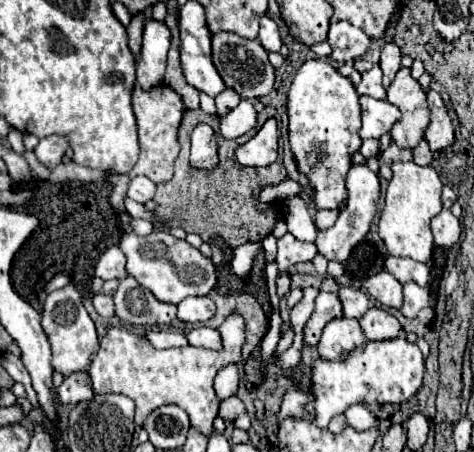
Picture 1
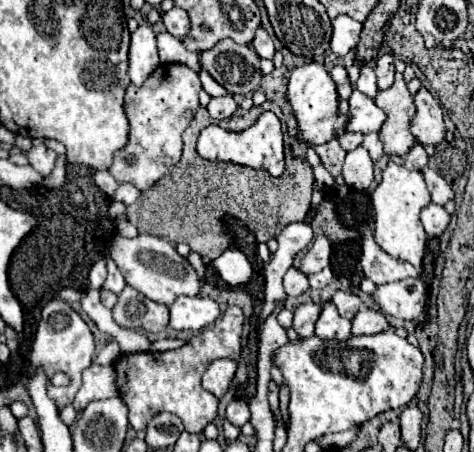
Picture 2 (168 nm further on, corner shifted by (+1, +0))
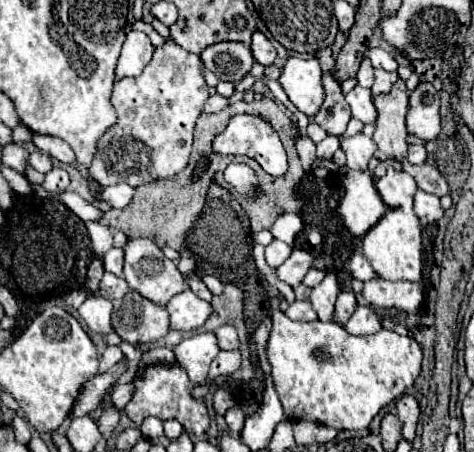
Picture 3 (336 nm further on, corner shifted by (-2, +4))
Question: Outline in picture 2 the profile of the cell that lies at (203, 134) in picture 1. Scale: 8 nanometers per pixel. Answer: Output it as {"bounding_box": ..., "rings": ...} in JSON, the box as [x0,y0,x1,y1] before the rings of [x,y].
{"bounding_box":[196,112,284,176],"rings":[[[262,112],[256,124],[244,132],[226,132],[216,124],[204,128],[198,136],[196,152],[206,160],[222,160],[222,162],[234,162],[250,168],[262,168],[268,170],[272,176],[280,176],[284,172],[282,130],[280,130],[280,120],[274,112]]]}

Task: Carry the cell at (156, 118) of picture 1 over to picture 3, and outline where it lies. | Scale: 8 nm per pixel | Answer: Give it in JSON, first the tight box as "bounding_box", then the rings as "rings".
{"bounding_box":[89,40,209,188],"rings":[[[171,40],[155,48],[153,60],[145,66],[145,70],[139,76],[121,78],[115,82],[111,104],[117,110],[117,122],[99,138],[95,160],[89,166],[89,178],[93,178],[101,186],[127,182],[131,188],[137,188],[147,182],[159,178],[173,178],[175,174],[179,174],[187,166],[193,142],[193,128],[199,114],[203,112],[207,98],[209,98],[209,86],[203,78],[203,64],[199,56],[179,48]]]}

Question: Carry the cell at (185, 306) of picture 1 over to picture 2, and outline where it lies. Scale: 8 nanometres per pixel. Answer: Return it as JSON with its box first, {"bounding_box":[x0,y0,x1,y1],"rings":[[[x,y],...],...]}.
{"bounding_box":[170,296,220,330],"rings":[[[178,296],[170,306],[170,326],[174,330],[202,330],[220,316],[214,300],[202,296]]]}

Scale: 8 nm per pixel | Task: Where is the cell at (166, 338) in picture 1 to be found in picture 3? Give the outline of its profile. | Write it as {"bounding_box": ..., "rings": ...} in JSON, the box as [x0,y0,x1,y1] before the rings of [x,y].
{"bounding_box":[77,294,113,334],"rings":[[[99,294],[88,297],[84,303],[77,308],[79,316],[81,316],[87,326],[89,326],[93,332],[99,332],[99,334],[113,332],[113,328],[111,328],[111,318],[109,318],[112,311],[113,305],[111,301],[103,298]]]}

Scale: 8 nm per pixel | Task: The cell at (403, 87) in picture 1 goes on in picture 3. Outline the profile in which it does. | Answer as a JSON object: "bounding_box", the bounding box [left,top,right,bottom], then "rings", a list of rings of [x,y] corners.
{"bounding_box":[373,80,409,162],"rings":[[[397,80],[387,94],[379,94],[373,98],[377,108],[373,142],[377,144],[375,158],[379,162],[387,158],[403,160],[407,156],[407,130],[405,130],[405,114],[409,110],[409,92],[403,80]]]}

